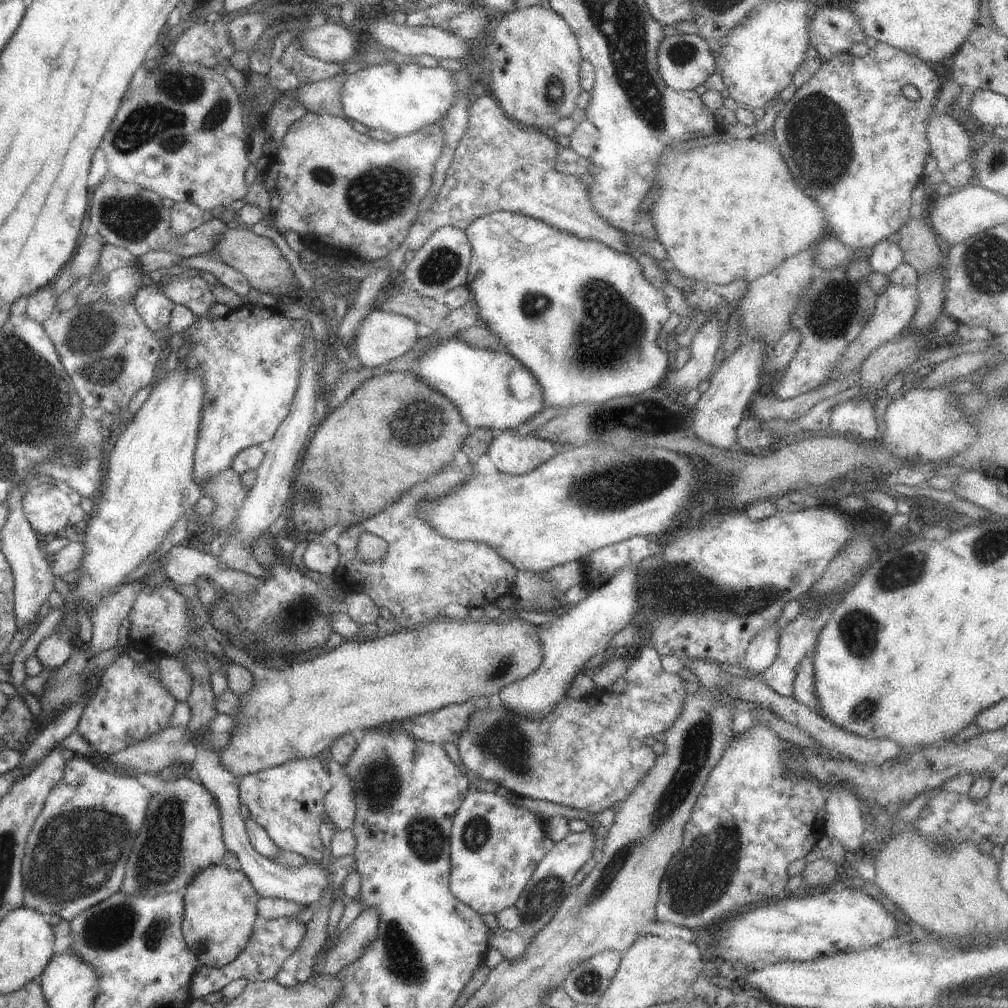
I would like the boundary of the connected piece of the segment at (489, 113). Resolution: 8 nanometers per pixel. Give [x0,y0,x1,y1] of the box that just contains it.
[395,92,669,293]

